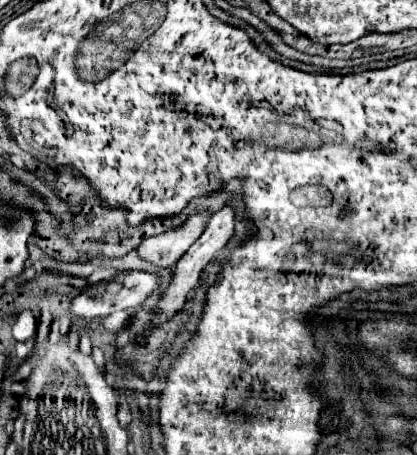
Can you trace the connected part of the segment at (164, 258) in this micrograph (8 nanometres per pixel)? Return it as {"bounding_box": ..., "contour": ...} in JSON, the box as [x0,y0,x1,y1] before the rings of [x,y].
{"bounding_box":[137,216,207,268],"contour":[[[193,216],[187,220],[185,226],[177,230],[169,230],[165,234],[145,238],[143,244],[137,248],[137,254],[153,266],[171,268],[203,234],[205,222],[207,222],[207,216]]]}

